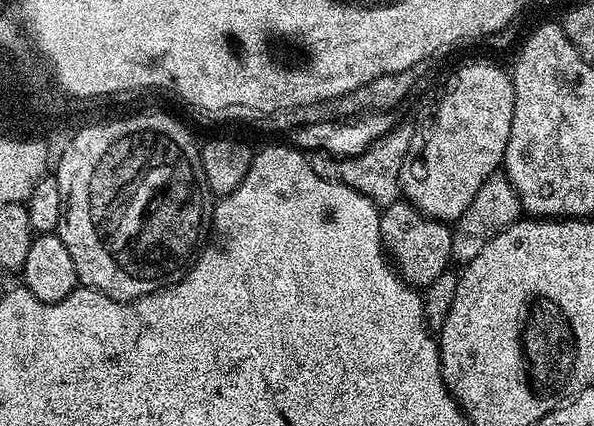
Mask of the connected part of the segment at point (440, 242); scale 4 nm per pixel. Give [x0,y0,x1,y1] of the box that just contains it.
[381,212,453,288]

